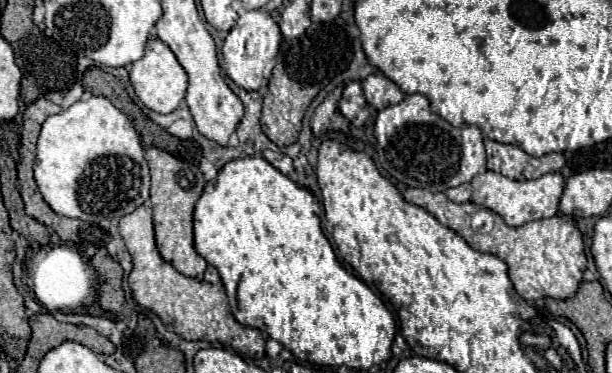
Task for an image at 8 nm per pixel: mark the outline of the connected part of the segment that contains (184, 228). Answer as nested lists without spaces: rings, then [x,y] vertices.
[[[149,147],[145,151],[145,159],[151,169],[151,203],[153,203],[153,225],[155,225],[155,241],[161,257],[171,263],[179,273],[203,279],[207,261],[193,247],[193,207],[201,197],[205,187],[205,177],[197,165],[175,159],[167,151],[157,147]]]

